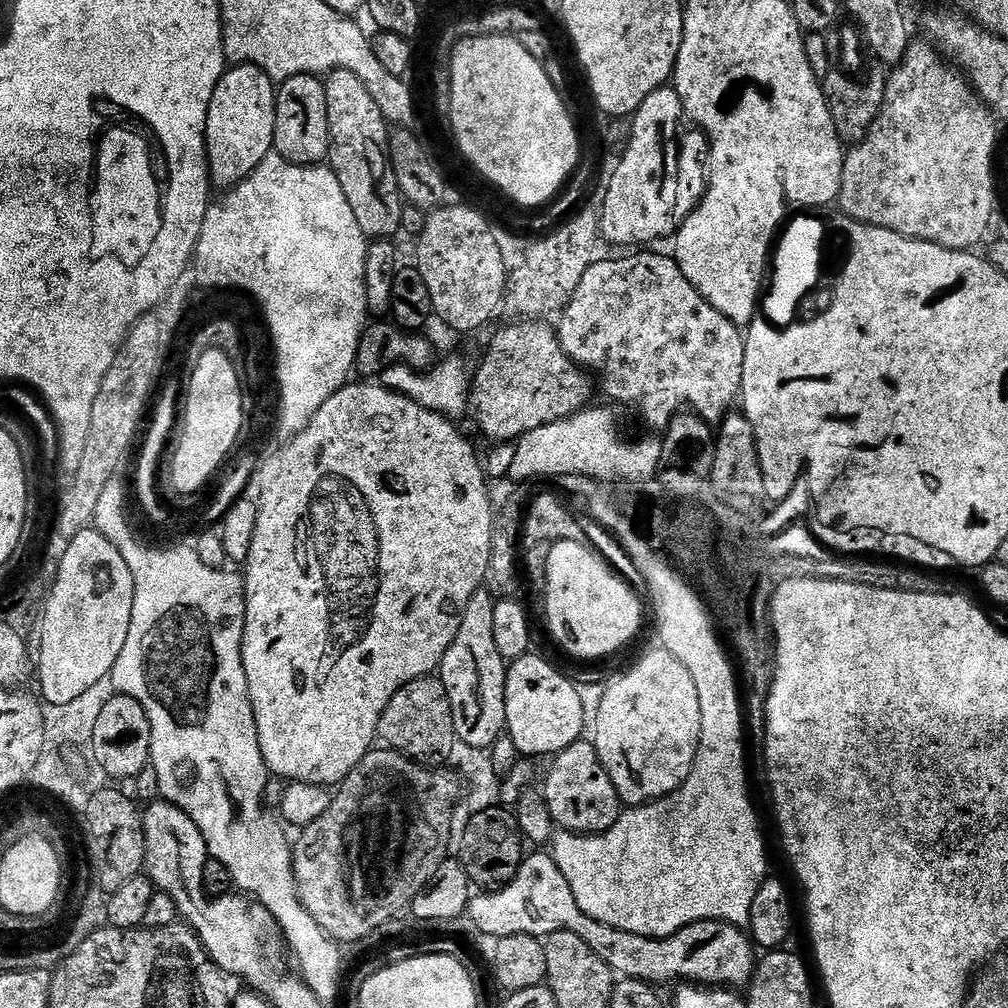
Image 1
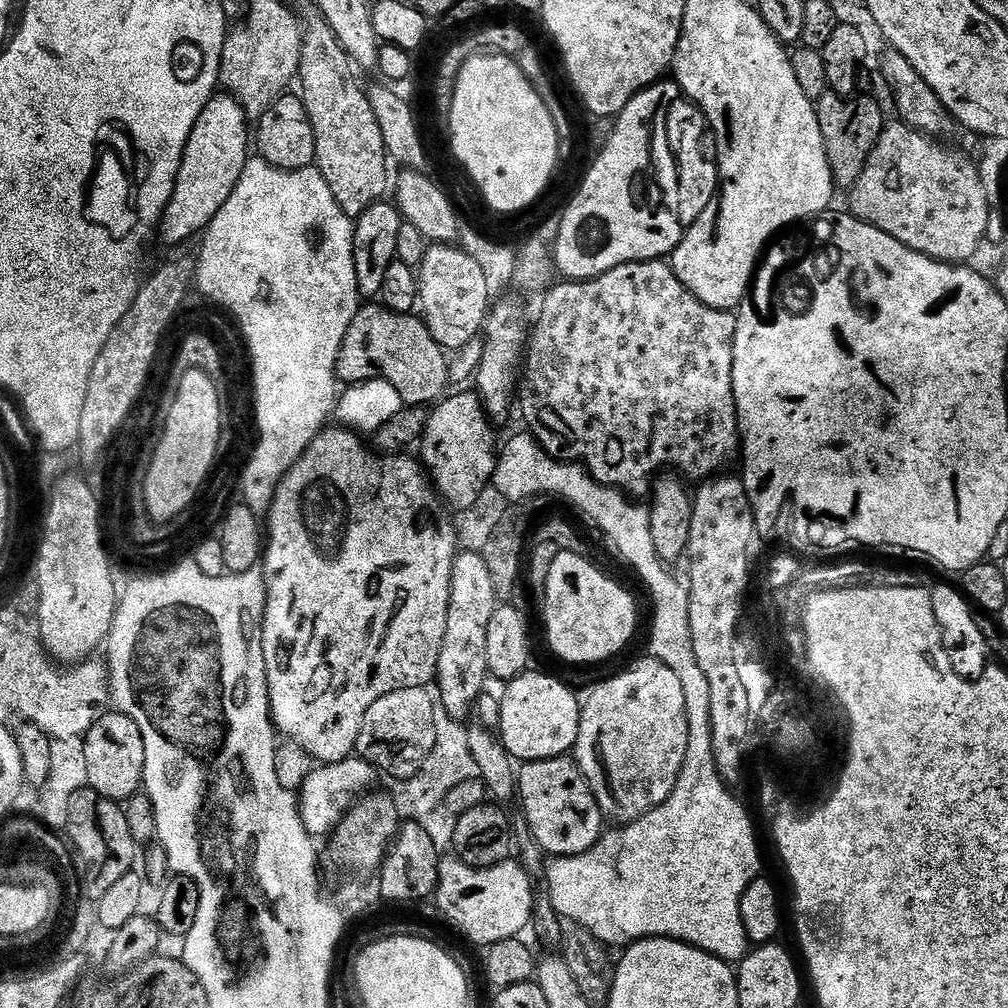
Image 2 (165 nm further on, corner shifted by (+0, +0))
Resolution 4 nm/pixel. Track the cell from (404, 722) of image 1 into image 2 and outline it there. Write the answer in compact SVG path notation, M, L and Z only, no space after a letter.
M408 687L392 691L370 706L363 719L362 730L359 732L355 753L368 764L378 769L383 775L388 774L389 779L408 780L419 773L434 748L436 728L434 727L434 710L437 704L435 695L430 694L429 687Z

